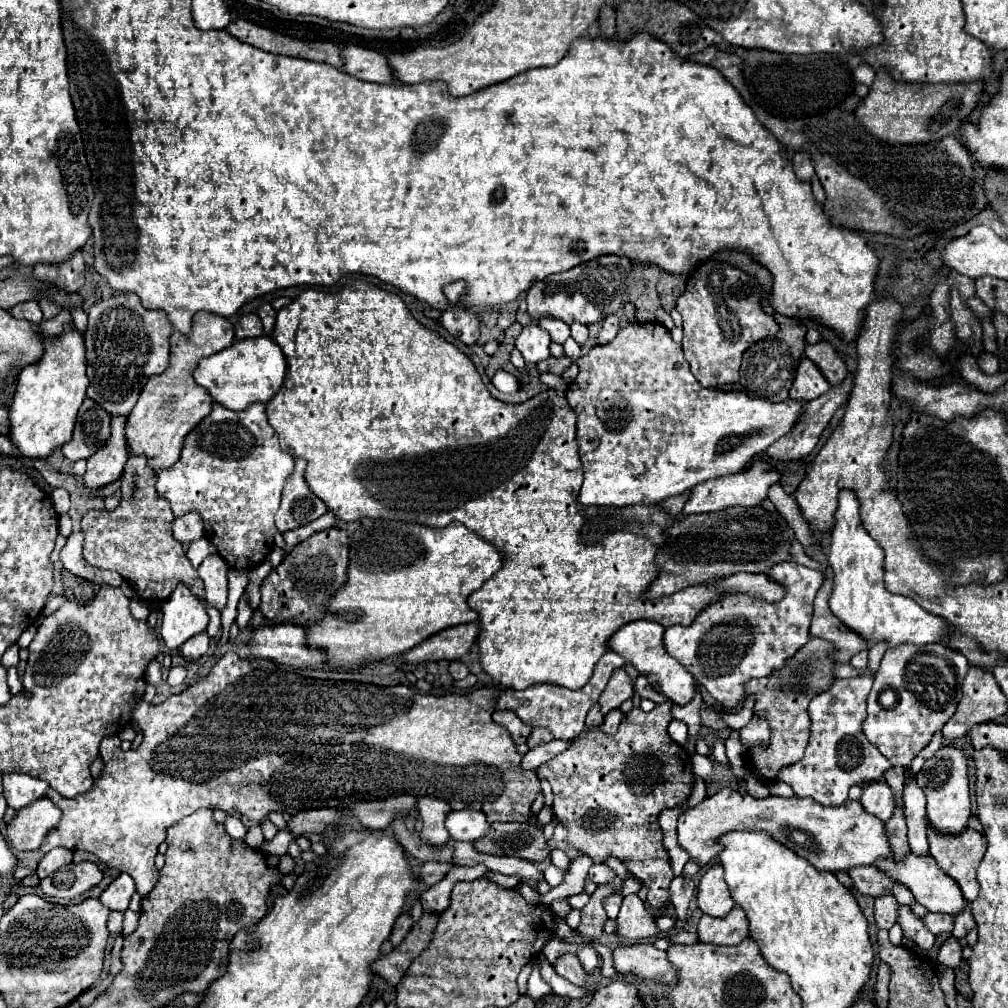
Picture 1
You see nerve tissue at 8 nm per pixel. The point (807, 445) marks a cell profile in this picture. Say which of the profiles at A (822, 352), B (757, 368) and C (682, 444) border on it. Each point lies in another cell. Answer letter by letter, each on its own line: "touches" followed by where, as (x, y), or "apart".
A: touches (841, 382)
B: apart
C: touches (789, 430)

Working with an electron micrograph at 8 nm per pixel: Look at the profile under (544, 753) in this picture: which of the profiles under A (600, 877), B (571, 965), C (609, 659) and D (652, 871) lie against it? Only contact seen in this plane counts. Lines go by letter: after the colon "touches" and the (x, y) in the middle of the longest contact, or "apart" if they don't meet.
A: apart
B: apart
C: touches (562, 740)
D: touches (554, 755)

